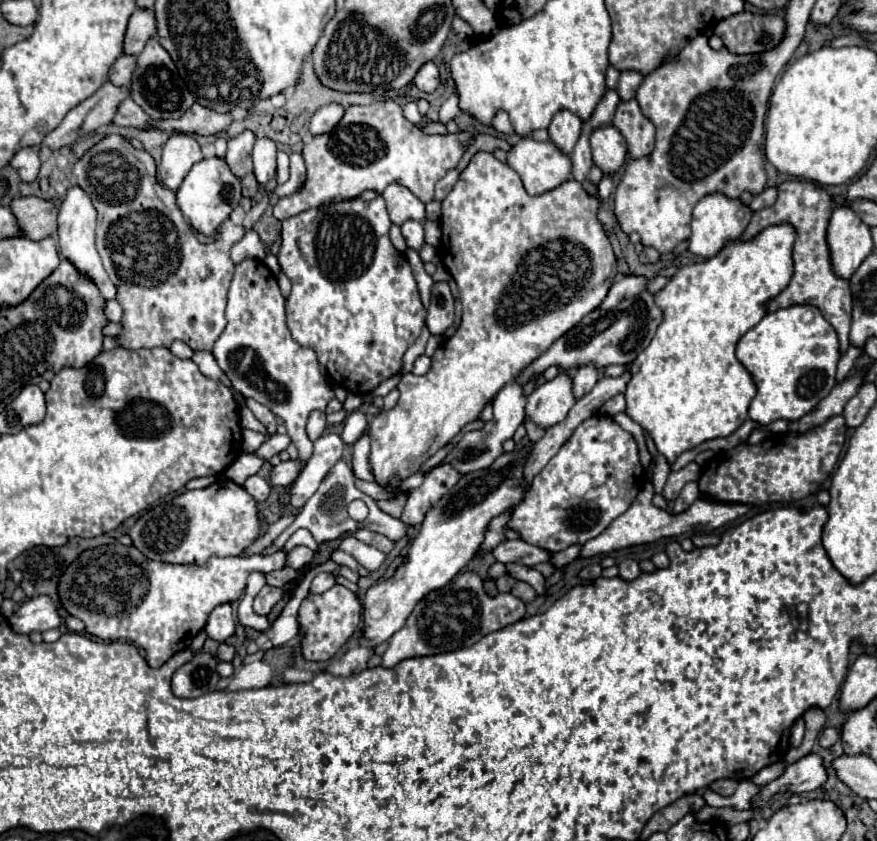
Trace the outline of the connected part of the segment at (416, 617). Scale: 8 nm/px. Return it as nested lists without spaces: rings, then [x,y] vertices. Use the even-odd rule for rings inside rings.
[[[462,572],[454,582],[424,596],[406,624],[388,640],[388,650],[382,656],[382,666],[392,668],[404,658],[430,656],[460,650],[476,644],[482,636],[502,630],[526,616],[526,606],[514,594],[498,594],[490,598],[482,588],[482,578],[476,572]]]

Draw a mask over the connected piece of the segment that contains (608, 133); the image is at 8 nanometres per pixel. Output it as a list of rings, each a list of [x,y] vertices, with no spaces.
[[[600,126],[592,130],[590,134],[590,146],[592,146],[592,158],[594,164],[604,174],[614,174],[626,160],[626,142],[624,136],[612,126]]]

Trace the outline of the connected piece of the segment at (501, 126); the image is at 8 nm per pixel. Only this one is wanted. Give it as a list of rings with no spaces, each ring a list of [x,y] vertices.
[[[498,112],[498,114],[496,114],[496,118],[494,118],[494,128],[496,128],[496,132],[500,132],[500,134],[504,134],[504,136],[512,136],[512,134],[514,134],[514,128],[512,128],[506,112]]]

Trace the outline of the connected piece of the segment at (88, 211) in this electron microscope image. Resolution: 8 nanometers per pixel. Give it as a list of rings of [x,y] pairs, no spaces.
[[[72,186],[60,206],[60,214],[58,214],[58,236],[60,236],[60,248],[64,252],[64,258],[68,258],[82,274],[88,274],[100,288],[100,294],[106,300],[114,300],[116,298],[116,286],[112,284],[112,280],[108,278],[102,260],[96,252],[94,246],[94,232],[96,232],[96,208],[92,206],[92,200],[88,198],[88,194],[80,188],[80,186]]]

